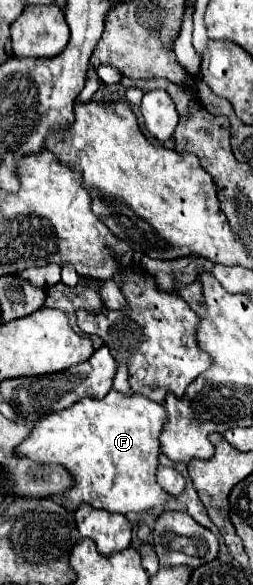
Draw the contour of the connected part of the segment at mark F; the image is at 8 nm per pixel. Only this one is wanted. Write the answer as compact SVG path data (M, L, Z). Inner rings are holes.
M115 388L103 400L83 398L75 406L39 420L17 454L41 464L63 464L75 478L75 486L59 496L61 504L75 510L87 502L107 512L147 512L169 506L169 494L155 482L159 436L167 422L167 410L145 396L123 396Z

